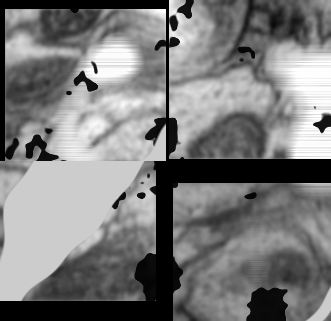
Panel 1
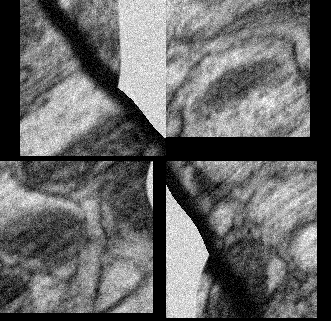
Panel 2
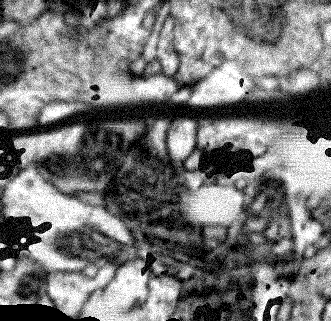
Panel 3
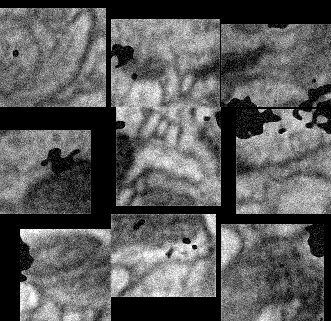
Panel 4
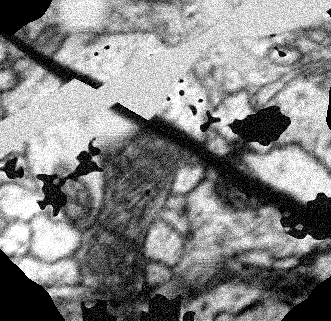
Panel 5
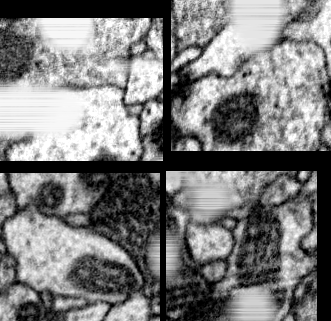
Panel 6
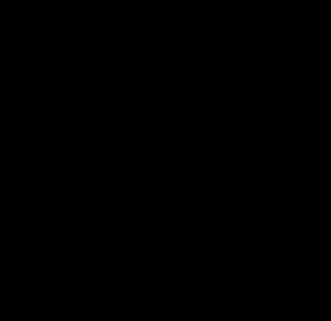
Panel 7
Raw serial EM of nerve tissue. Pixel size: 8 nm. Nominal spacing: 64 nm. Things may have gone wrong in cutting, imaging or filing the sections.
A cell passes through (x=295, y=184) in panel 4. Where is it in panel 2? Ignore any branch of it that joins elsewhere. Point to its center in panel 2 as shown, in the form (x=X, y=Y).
(x=277, y=205)

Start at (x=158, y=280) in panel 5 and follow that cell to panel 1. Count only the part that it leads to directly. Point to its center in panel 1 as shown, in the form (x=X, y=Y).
(x=127, y=82)

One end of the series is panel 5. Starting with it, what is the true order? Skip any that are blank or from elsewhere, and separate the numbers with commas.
5, 6, 3, 2, 1, 4

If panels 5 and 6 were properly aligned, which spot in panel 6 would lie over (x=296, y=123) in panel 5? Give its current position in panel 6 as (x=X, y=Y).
(x=212, y=11)

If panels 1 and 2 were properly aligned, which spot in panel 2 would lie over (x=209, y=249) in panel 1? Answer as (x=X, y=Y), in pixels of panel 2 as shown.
(x=190, y=70)

